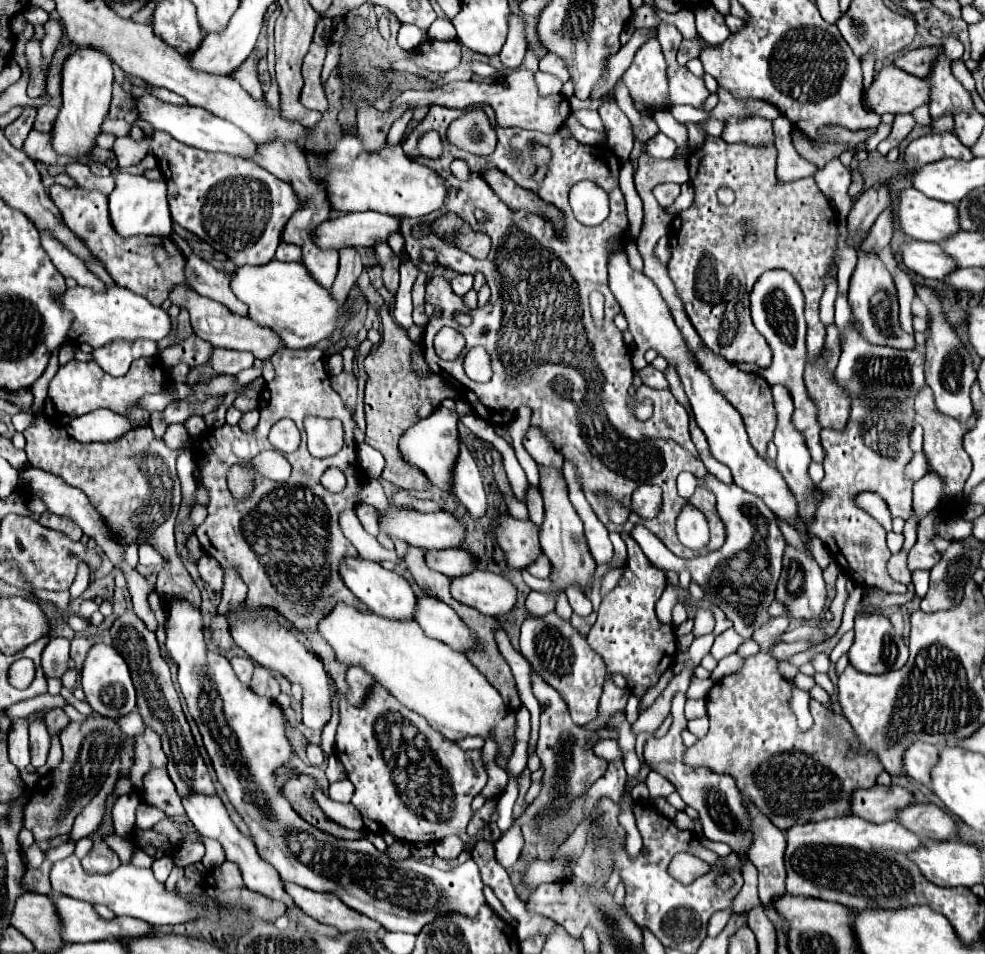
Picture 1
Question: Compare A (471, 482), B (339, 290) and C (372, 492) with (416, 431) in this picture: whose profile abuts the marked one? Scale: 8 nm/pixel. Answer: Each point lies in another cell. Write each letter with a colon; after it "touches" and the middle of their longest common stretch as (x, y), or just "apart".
A: touches (452, 467)
B: apart
C: apart

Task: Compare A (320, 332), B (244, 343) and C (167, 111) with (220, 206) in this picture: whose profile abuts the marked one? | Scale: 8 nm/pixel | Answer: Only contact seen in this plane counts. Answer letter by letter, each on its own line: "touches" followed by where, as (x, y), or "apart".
A: touches (255, 265)
B: apart
C: touches (199, 148)

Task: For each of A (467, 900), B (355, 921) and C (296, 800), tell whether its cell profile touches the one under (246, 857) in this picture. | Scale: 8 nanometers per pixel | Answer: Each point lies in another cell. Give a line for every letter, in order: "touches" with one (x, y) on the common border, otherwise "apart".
A: touches (265, 860)
B: touches (288, 894)
C: apart

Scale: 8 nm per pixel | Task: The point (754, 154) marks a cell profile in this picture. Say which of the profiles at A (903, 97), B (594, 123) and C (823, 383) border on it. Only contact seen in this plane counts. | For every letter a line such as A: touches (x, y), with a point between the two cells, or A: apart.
A: apart
B: apart
C: touches (817, 358)

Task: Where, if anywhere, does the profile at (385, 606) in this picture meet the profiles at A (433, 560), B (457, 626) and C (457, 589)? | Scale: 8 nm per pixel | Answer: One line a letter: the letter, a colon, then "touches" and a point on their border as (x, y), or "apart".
A: apart
B: touches (414, 607)
C: apart

